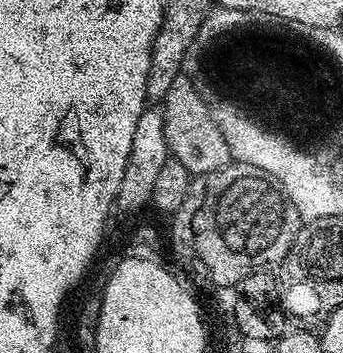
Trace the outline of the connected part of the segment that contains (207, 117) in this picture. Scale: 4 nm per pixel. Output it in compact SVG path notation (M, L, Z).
M181 75L170 83L170 91L163 99L164 130L168 140L168 152L186 171L197 175L210 171L217 171L233 160L230 147L218 127L214 123L212 113L208 109L208 102L195 89L193 78Z

